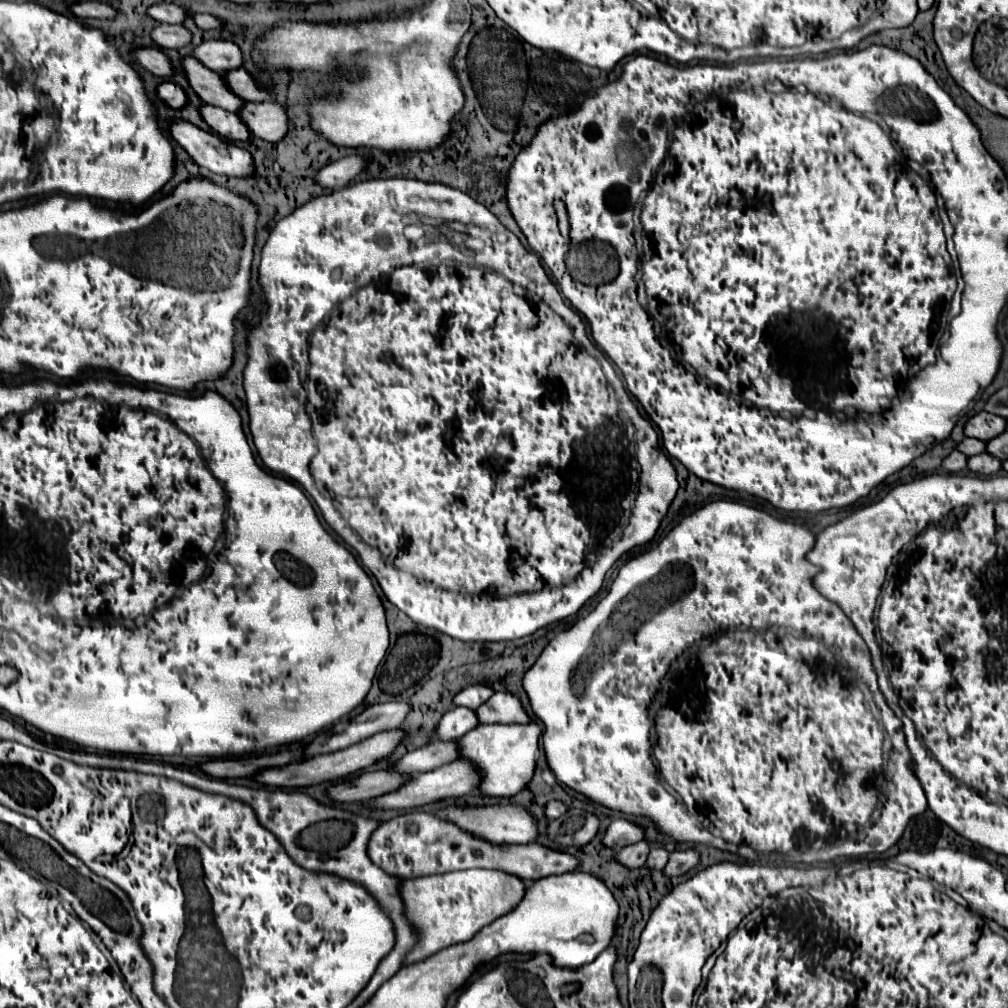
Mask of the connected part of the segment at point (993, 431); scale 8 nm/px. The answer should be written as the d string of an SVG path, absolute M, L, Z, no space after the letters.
M978 412L964 424L964 436L978 438L982 442L992 440L994 436L1002 434L1006 430L1006 420L988 412Z

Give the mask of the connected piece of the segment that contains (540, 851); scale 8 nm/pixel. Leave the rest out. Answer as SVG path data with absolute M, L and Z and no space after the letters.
M412 810L380 824L368 840L368 856L378 868L398 878L446 874L468 868L492 868L514 874L522 880L538 880L552 874L572 872L576 868L576 858L570 854L554 852L538 844L492 844L422 810Z

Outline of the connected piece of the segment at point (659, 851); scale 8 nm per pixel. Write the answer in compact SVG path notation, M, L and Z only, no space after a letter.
M654 848L654 850L650 850L650 854L648 854L648 860L646 860L646 868L662 870L666 862L668 862L668 852L666 852L664 848Z

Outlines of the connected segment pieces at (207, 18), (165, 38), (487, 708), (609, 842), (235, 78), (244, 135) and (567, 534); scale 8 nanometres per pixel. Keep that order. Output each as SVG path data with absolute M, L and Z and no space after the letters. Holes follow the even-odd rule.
M194 14L192 20L200 30L212 30L212 28L220 28L222 26L222 20L218 20L218 18L210 16L210 14Z
M160 24L150 32L150 38L160 48L180 48L192 42L192 34L184 26L172 26L172 24Z
M496 692L476 710L478 724L524 724L528 716L520 700L508 692Z
M618 818L606 828L606 832L602 836L602 844L606 848L614 848L616 850L616 848L628 846L628 844L640 842L642 836L644 836L644 832L642 832L642 828L638 824L628 822L624 818Z
M236 68L236 70L226 72L222 76L224 76L224 82L228 84L228 90L232 90L242 100L250 100L250 102L272 100L270 94L264 92L264 90L260 90L260 86L252 80L252 76L244 68Z
M202 104L198 108L198 112L200 112L202 120L210 126L210 130L216 132L218 136L232 140L232 142L250 138L248 128L244 128L242 120L232 112L224 112L222 108L216 108L216 106L210 106L210 104Z
M404 178L359 181L348 185L348 188L318 196L308 204L296 208L290 216L282 218L270 232L270 238L262 248L262 260L258 272L260 272L260 286L264 288L266 294L266 308L250 326L248 334L250 358L244 370L246 402L250 402L248 410L250 430L258 454L264 466L298 482L314 498L330 528L360 554L362 564L374 574L384 596L414 624L434 628L462 642L508 642L530 636L538 628L544 628L552 622L576 614L584 606L584 602L600 590L604 574L624 552L632 550L634 546L646 544L654 538L662 518L668 512L670 502L678 492L674 464L670 462L668 454L660 448L654 426L638 412L636 404L624 386L623 379L606 355L587 336L586 326L580 314L572 310L566 304L566 300L562 300L562 294L548 278L538 256L526 250L524 244L518 240L518 236L512 234L506 226L502 226L500 220L484 204L444 184L430 184ZM414 216L416 222L422 218L432 218L440 222L440 226L446 224L442 220L450 220L452 222L450 228L464 232L468 236L468 240L464 240L464 250L456 250L458 258L456 256L452 258L462 264L452 264L452 260L436 260L436 266L432 260L424 260L424 264L418 264L420 256L416 244L404 238L404 226ZM308 334L310 334L310 372L308 372ZM552 384L560 384L564 392L552 396ZM312 424L316 424L314 426L316 442L312 438ZM636 462L640 468L638 488L636 484L632 484L632 480L636 480L636 470L634 470ZM320 492L326 492L332 500L324 498ZM626 510L630 512L628 524L626 524Z

